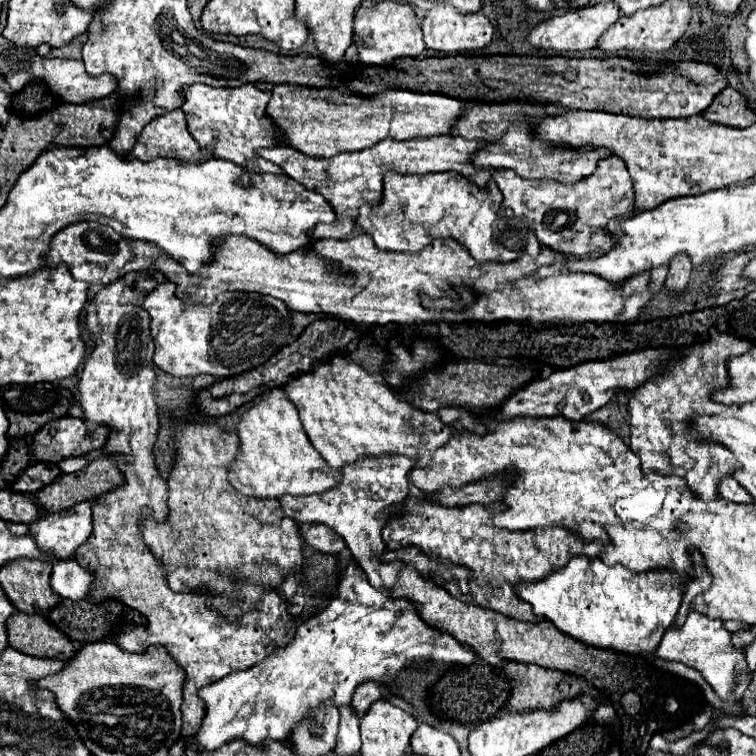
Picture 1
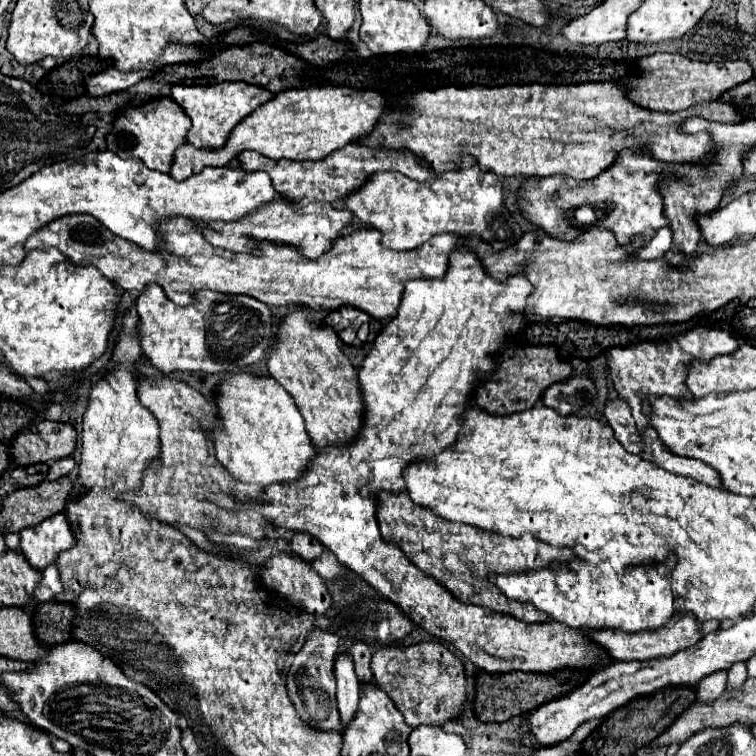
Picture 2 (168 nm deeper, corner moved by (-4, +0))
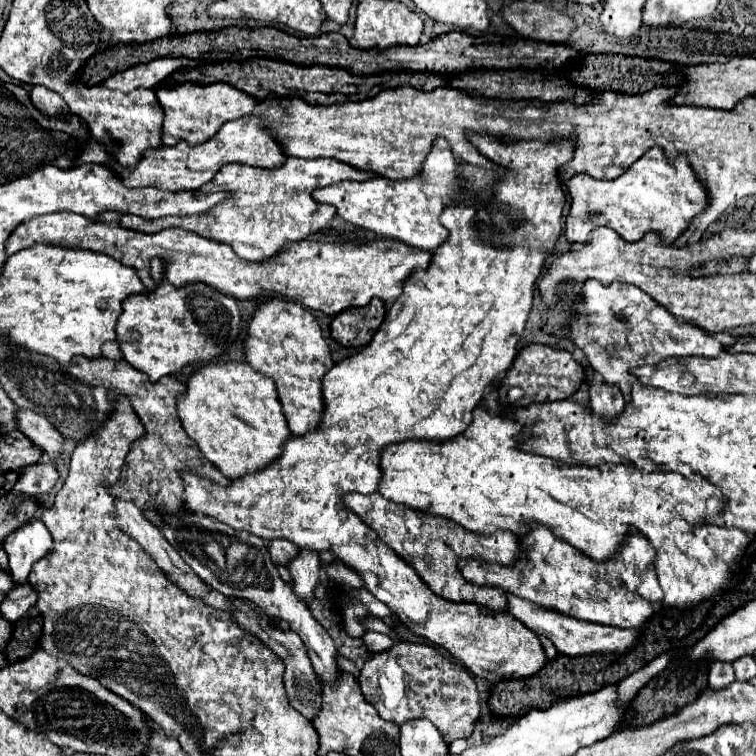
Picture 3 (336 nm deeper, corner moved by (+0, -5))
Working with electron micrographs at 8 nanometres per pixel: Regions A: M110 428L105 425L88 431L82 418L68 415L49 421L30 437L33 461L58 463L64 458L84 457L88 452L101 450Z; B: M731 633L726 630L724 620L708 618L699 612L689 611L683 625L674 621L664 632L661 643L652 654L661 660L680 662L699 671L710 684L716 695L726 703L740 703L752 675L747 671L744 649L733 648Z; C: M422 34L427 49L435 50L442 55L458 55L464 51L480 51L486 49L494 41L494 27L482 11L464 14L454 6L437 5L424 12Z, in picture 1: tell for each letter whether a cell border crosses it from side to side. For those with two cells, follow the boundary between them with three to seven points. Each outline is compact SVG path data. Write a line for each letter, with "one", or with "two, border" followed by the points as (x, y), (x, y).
A: one
B: one
C: one

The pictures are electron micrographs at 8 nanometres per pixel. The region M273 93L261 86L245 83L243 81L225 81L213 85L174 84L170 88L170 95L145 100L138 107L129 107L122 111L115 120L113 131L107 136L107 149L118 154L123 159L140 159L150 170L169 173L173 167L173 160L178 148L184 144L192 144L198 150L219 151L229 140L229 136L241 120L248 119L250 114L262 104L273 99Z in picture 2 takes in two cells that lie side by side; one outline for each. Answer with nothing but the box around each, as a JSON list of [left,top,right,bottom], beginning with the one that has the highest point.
[[170,81,273,151],[107,95,192,173]]

